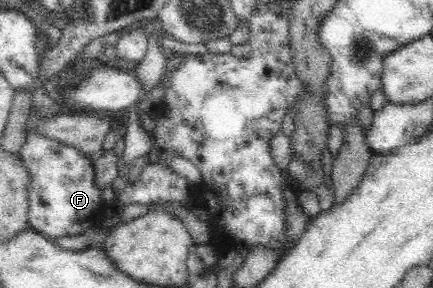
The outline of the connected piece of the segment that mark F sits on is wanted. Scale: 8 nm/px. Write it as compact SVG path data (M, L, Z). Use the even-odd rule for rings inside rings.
M30 133L17 152L18 158L28 170L28 227L54 240L61 236L76 236L98 227L104 219L101 190L96 187L94 164L91 158L80 153L76 146L64 145L38 133Z

